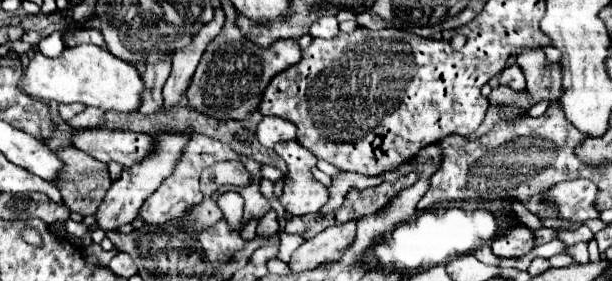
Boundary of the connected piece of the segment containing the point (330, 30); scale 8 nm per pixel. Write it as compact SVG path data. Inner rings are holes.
M324 16L319 18L319 20L311 26L309 34L311 34L311 36L321 36L321 38L333 38L337 30L339 30L339 28L337 28L336 16Z

